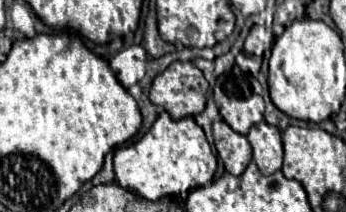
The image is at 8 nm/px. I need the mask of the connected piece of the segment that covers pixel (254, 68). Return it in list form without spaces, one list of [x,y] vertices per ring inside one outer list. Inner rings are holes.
[[[241,52],[236,57],[235,63],[243,72],[249,73],[252,76],[256,76],[260,72],[262,58],[256,56],[248,56]]]

